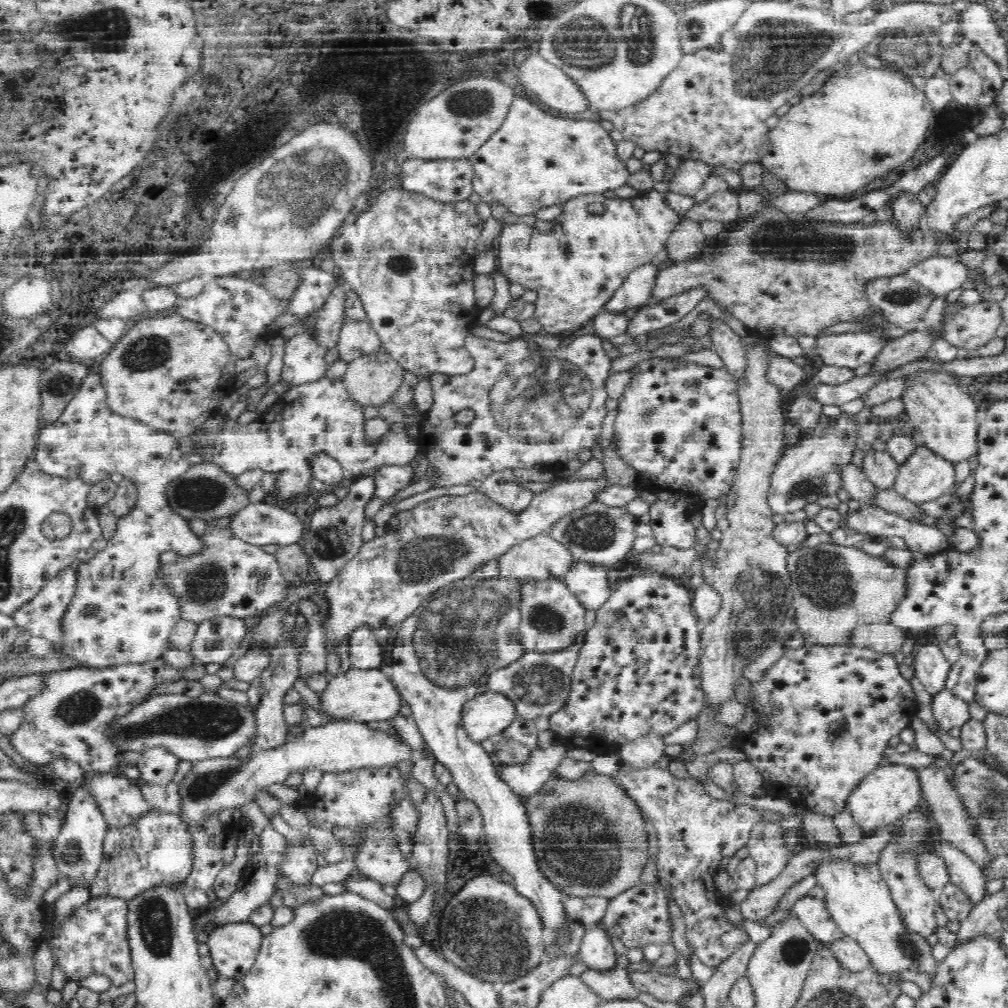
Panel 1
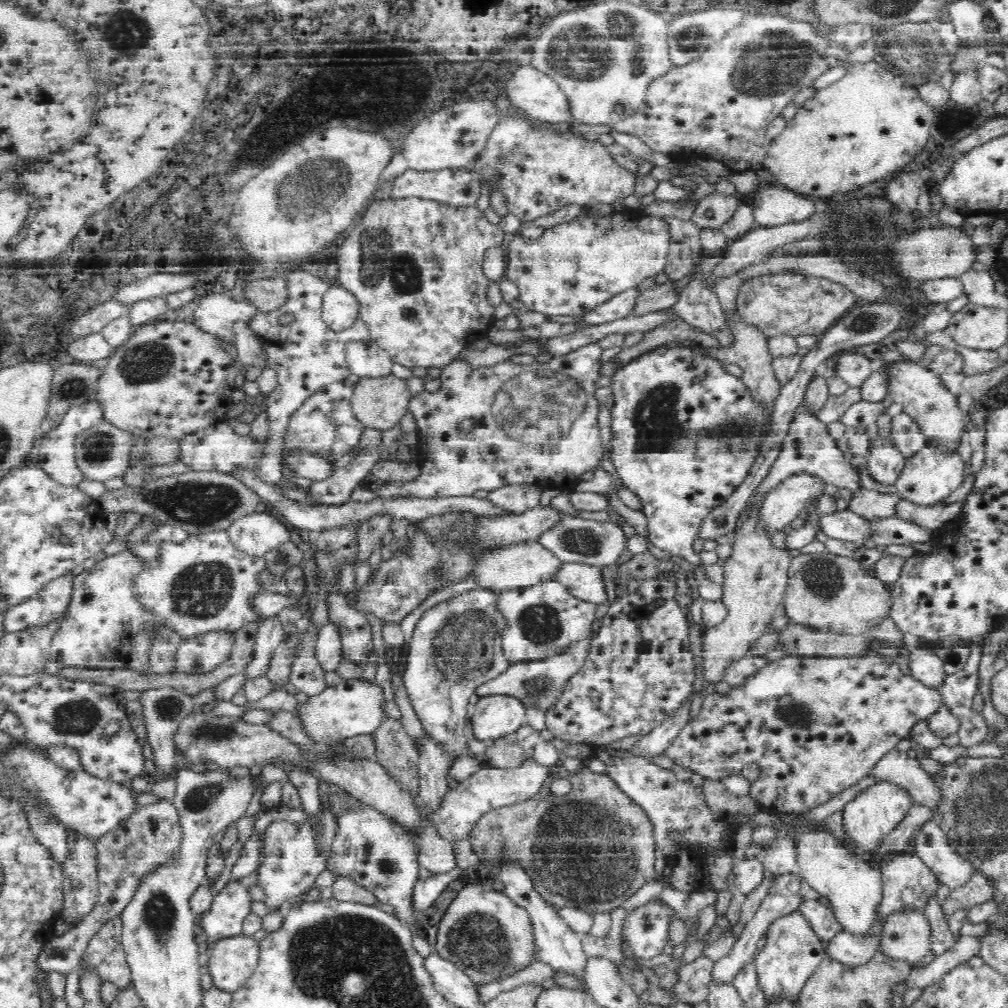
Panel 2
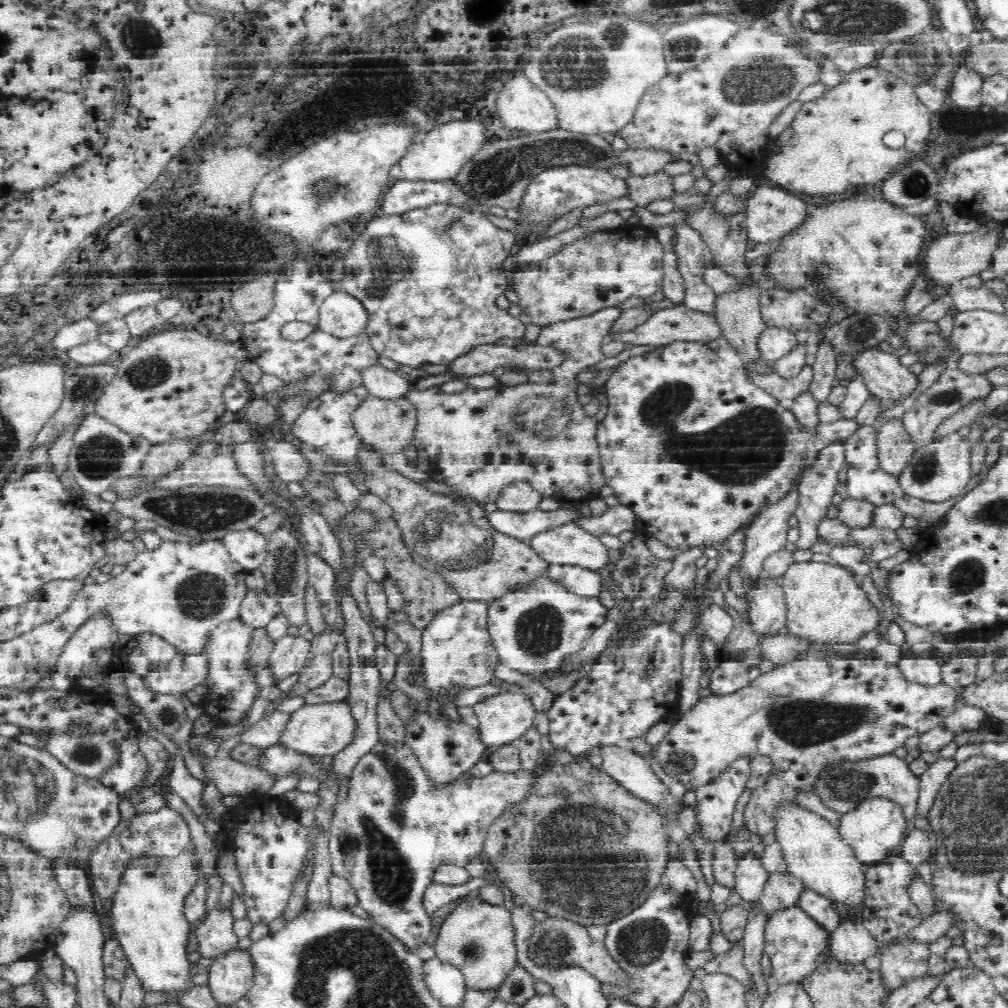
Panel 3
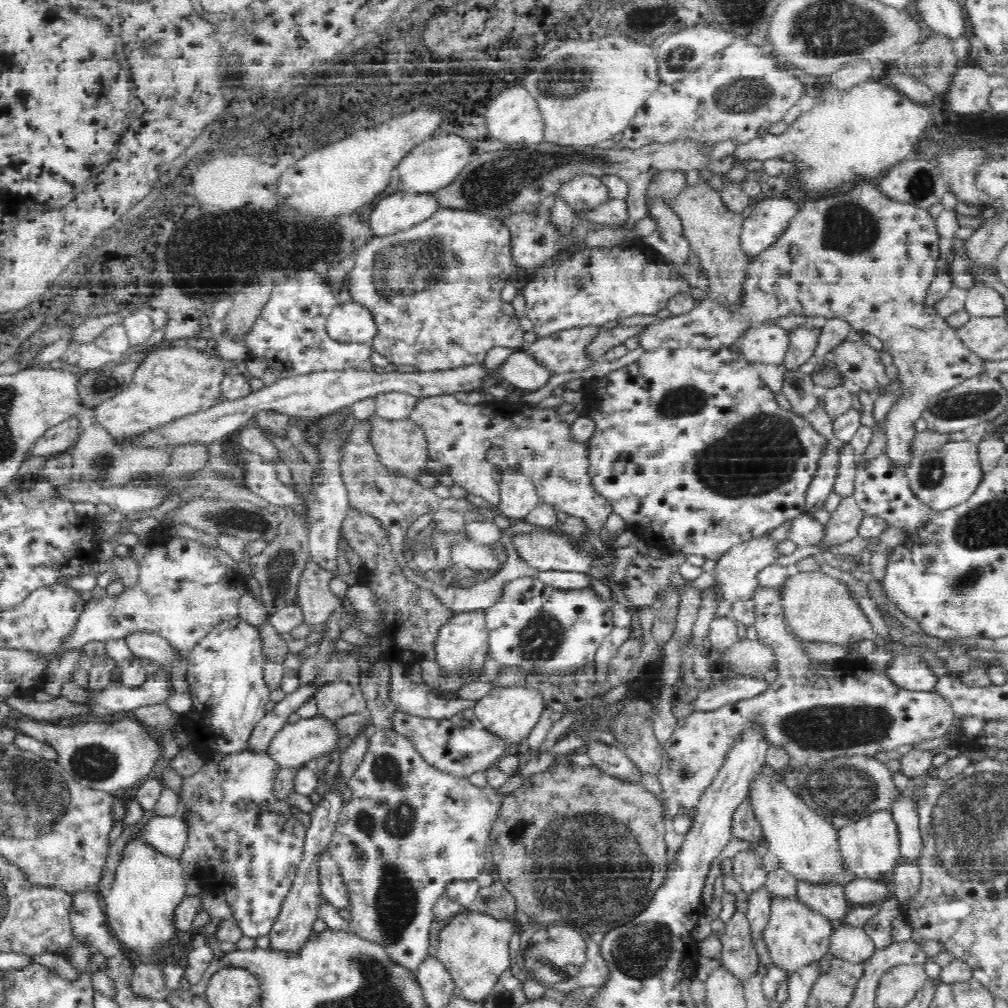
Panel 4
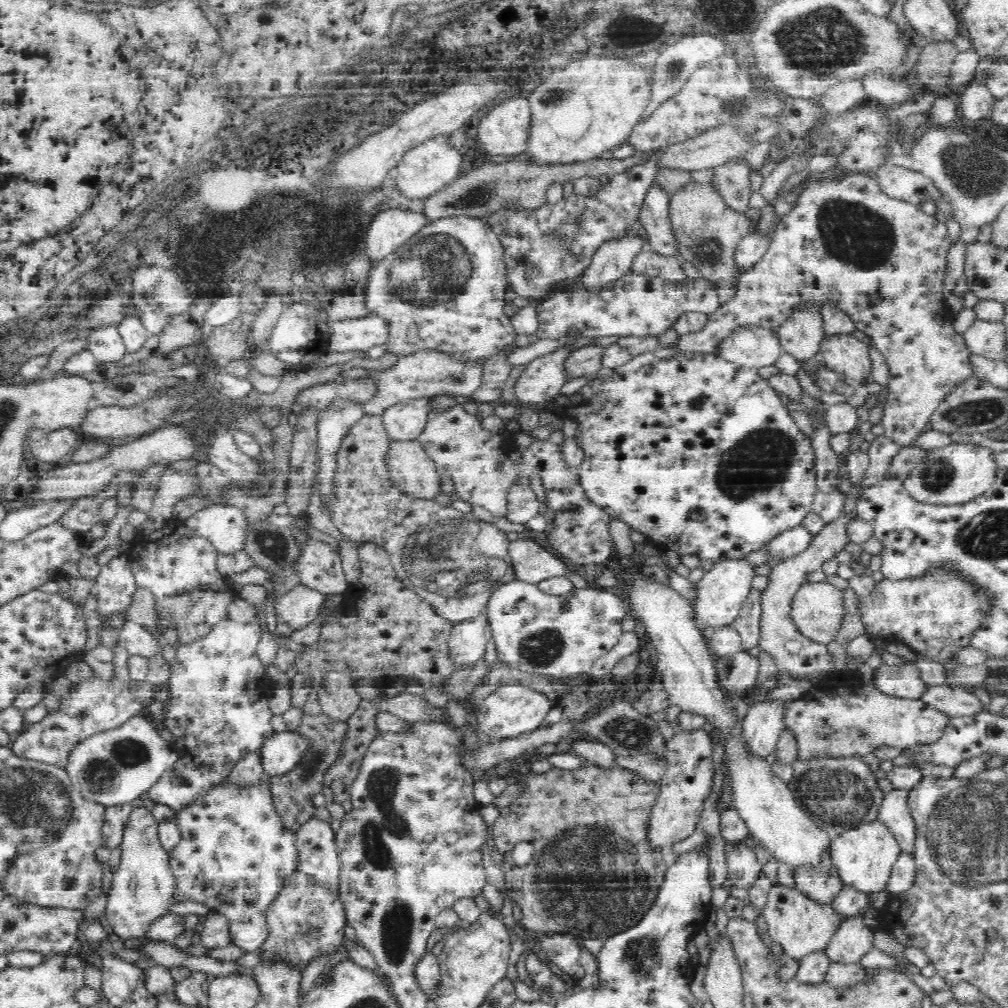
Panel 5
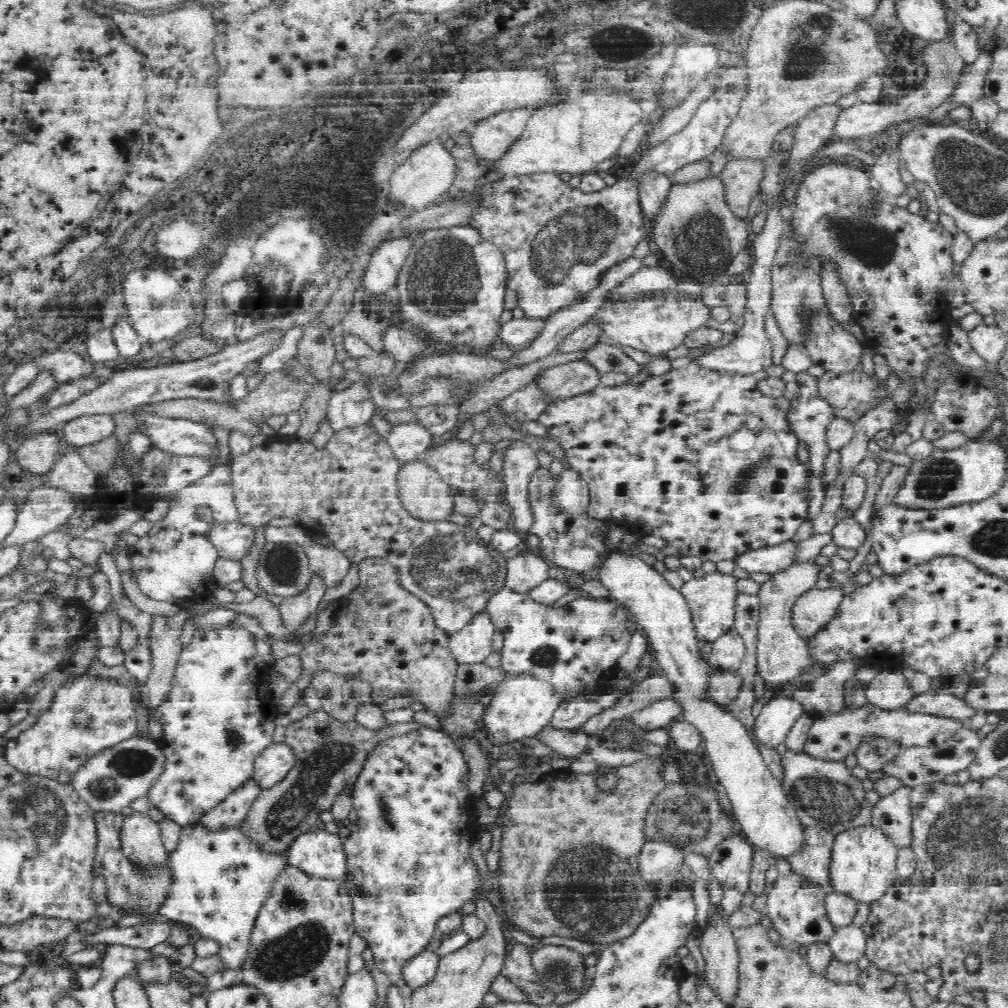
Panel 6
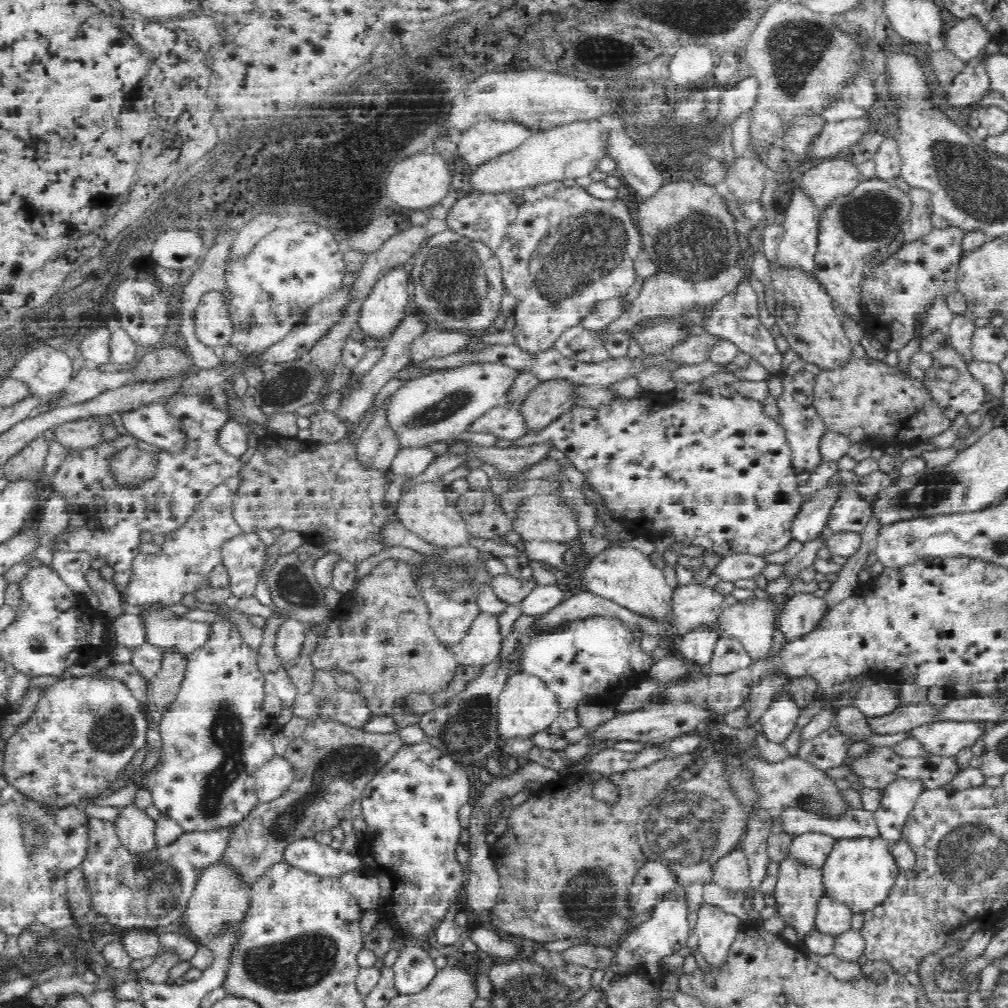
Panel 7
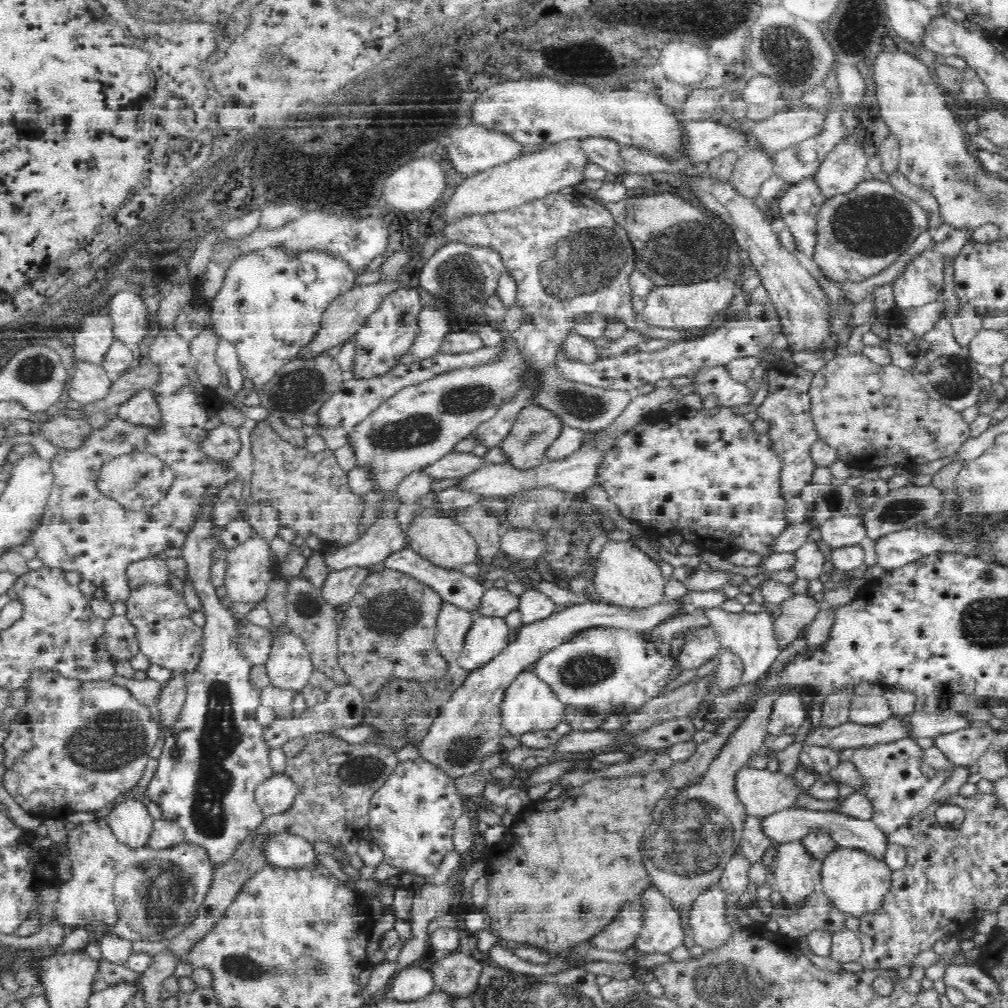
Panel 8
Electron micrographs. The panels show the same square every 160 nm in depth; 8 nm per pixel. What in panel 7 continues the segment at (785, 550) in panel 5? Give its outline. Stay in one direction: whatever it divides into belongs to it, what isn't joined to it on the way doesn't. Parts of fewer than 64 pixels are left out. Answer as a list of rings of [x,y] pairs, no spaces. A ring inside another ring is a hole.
[[[735,554],[722,557],[712,574],[721,582],[734,583],[762,574],[763,568],[766,566],[765,559],[761,556]]]

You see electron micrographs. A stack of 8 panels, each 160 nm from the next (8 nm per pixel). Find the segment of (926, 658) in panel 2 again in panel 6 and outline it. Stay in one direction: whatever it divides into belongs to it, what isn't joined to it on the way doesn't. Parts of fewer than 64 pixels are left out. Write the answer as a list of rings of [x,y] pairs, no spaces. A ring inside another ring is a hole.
[[[900,670],[879,671],[864,690],[870,707],[887,712],[902,709],[916,695]]]

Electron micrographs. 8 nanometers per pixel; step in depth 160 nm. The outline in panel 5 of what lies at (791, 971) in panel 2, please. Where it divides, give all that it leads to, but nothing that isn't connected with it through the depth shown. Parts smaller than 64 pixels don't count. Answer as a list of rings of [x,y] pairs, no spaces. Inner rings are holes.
[[[780,883],[773,884],[769,888],[762,914],[770,938],[781,944],[785,959],[791,960],[800,960],[804,955],[823,950],[843,923],[831,903],[820,902],[819,899],[804,894],[795,886],[784,886]]]

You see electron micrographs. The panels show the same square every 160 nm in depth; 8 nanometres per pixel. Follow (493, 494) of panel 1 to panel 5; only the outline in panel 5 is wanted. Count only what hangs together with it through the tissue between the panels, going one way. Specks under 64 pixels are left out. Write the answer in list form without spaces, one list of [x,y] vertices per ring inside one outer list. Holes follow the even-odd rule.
[[[514,482],[507,492],[505,503],[507,508],[507,519],[512,524],[528,524],[530,519],[540,514],[540,502],[534,491],[520,482]]]

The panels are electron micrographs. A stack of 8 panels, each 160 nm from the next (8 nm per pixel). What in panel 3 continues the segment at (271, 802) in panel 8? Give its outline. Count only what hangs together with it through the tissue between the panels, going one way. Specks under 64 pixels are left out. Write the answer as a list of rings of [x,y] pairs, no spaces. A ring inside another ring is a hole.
[[[347,702],[318,706],[304,705],[291,715],[289,722],[282,730],[282,735],[278,738],[278,745],[296,756],[334,756],[348,746],[355,729],[356,724],[353,722]]]

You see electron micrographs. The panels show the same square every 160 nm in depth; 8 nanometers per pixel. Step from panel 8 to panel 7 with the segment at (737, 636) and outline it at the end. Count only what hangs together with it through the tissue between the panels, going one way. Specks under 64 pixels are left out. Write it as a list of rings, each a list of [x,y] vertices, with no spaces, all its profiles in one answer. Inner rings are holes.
[[[759,599],[754,602],[734,604],[734,606],[724,604],[717,619],[716,630],[725,640],[738,640],[752,663],[760,662],[776,653],[775,633],[780,609],[770,600]]]

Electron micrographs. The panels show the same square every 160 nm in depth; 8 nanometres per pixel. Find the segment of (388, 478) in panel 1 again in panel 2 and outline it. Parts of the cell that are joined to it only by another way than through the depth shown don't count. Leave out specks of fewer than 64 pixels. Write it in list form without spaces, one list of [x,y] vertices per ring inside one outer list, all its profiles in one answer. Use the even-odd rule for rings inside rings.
[[[598,342],[596,344],[586,344],[586,346],[582,346],[582,348],[578,348],[578,350],[574,350],[574,352],[570,352],[570,354],[565,354],[564,356],[552,357],[550,361],[545,363],[537,363],[533,362],[531,365],[526,367],[517,366],[511,364],[509,360],[505,360],[502,363],[498,363],[489,369],[478,369],[472,371],[464,360],[451,362],[448,366],[445,366],[441,369],[441,375],[439,376],[441,380],[441,388],[435,393],[424,391],[421,394],[414,395],[411,398],[409,411],[412,414],[412,418],[416,420],[416,434],[419,437],[419,444],[425,445],[425,453],[427,461],[425,461],[422,466],[422,474],[421,477],[414,482],[411,483],[402,483],[396,485],[396,483],[392,484],[379,484],[377,485],[377,491],[375,495],[380,497],[388,497],[388,496],[402,496],[402,497],[416,497],[416,498],[435,498],[441,499],[446,497],[472,497],[474,492],[480,492],[480,490],[484,490],[484,492],[492,493],[495,490],[502,489],[503,486],[508,485],[535,485],[542,490],[546,490],[546,488],[556,488],[556,490],[563,490],[564,493],[570,494],[572,492],[576,492],[575,488],[578,482],[584,482],[586,478],[590,478],[593,470],[598,468],[598,464],[602,464],[602,460],[604,460],[604,444],[602,444],[602,440],[600,439],[600,424],[598,424],[598,401],[594,398],[595,382],[599,379],[600,373],[599,368],[601,368],[600,358],[602,356],[604,350],[600,348]],[[529,410],[528,416],[526,417],[527,421],[532,424],[532,430],[528,430],[532,436],[528,436],[528,440],[530,442],[526,442],[526,434],[522,436],[523,431],[527,426],[528,422],[524,421],[521,416],[518,416],[520,413]],[[464,422],[472,422],[472,430],[465,430],[460,428]]]

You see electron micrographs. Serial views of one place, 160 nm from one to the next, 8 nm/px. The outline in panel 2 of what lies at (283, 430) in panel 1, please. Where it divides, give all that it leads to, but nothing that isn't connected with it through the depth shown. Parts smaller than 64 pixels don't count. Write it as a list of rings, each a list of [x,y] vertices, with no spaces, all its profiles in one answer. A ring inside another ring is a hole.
[[[349,377],[344,382],[334,383],[316,392],[302,408],[294,413],[288,428],[285,448],[307,450],[314,455],[322,456],[328,462],[334,463],[359,442],[364,427],[356,421],[351,409],[354,394],[353,380]],[[220,423],[214,428],[200,429],[193,438],[180,439],[181,458],[184,464],[195,470],[213,470],[214,467],[222,467],[223,472],[234,468],[252,468],[259,466],[261,462],[262,445],[256,445],[248,436],[240,436],[234,433],[230,425]]]

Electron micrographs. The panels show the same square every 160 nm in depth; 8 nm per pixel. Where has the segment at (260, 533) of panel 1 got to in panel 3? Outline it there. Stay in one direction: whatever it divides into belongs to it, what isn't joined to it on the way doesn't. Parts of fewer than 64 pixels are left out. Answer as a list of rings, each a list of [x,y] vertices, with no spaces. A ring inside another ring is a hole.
[[[236,531],[225,534],[222,543],[230,558],[243,571],[250,573],[264,562],[266,558],[267,539],[256,531]]]

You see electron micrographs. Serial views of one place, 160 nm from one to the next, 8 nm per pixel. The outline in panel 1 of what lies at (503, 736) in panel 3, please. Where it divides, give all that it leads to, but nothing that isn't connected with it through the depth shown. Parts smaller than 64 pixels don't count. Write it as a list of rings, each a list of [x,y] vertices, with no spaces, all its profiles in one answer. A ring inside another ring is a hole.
[[[485,690],[464,709],[464,729],[476,742],[497,739],[518,720],[515,703],[505,694]]]

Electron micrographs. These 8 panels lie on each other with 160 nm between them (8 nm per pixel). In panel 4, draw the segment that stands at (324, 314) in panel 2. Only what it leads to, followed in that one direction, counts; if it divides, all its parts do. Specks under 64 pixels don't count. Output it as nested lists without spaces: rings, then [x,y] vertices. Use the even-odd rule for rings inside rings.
[[[358,303],[335,307],[328,316],[325,327],[329,337],[342,344],[372,346],[378,334],[378,325],[372,311]]]

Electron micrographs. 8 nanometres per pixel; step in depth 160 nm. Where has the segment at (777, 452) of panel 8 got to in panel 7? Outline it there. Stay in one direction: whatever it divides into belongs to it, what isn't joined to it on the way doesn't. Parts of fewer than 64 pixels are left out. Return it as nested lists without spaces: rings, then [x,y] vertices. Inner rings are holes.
[[[804,370],[781,371],[777,374],[781,374],[783,388],[782,394],[776,402],[780,415],[778,424],[785,430],[789,441],[792,472],[794,472],[794,475],[814,472],[814,469],[823,461],[818,452],[818,444],[827,433],[813,407],[813,386],[816,375]]]

